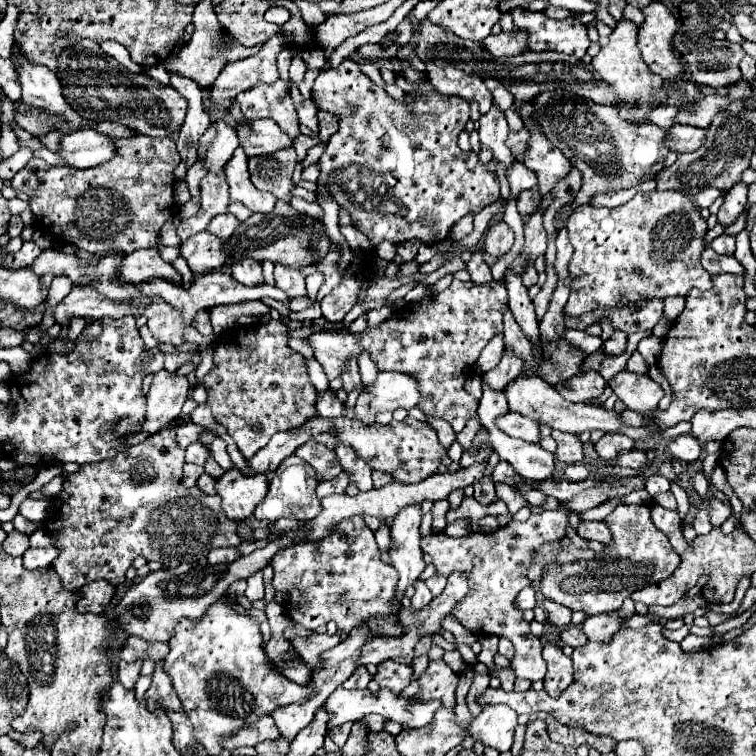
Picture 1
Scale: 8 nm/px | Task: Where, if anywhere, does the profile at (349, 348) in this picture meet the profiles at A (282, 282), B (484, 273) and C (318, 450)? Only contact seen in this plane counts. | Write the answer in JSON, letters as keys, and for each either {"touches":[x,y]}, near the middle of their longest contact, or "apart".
{"A":"apart","B":{"touches":[481,283]},"C":"apart"}

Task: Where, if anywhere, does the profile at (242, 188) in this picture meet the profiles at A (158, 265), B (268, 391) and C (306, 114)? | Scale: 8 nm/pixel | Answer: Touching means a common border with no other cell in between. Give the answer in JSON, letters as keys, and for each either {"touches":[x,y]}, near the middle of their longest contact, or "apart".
{"A":"apart","B":"apart","C":"apart"}

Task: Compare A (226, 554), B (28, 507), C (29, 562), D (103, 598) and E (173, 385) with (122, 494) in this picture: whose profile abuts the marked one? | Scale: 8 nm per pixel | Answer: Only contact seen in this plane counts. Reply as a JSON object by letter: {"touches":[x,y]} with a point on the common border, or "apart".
{"A":{"touches":[220,547]},"B":{"touches":[48,514]},"C":{"touches":[57,555]},"D":{"touches":[94,580]},"E":{"touches":[162,430]}}

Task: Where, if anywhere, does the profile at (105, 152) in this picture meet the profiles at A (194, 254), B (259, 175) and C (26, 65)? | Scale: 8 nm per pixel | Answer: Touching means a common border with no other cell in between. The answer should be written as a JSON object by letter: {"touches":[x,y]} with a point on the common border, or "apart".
{"A":"apart","B":"apart","C":{"touches":[75,130]}}

